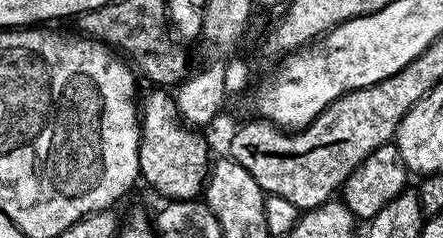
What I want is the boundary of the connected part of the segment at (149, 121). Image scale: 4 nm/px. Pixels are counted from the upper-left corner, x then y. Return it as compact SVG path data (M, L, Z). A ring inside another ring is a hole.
M162 88L151 89L146 103L140 106L140 164L138 173L141 181L147 182L166 200L194 200L206 189L206 180L212 165L210 150L197 129L185 125L178 112L173 93Z

